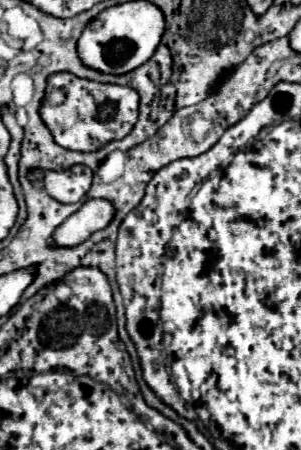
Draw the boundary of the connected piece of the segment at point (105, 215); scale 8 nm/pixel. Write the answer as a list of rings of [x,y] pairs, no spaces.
[[[87,200],[81,210],[69,216],[55,232],[55,248],[75,248],[83,244],[93,232],[105,228],[113,220],[113,206],[107,200]]]

